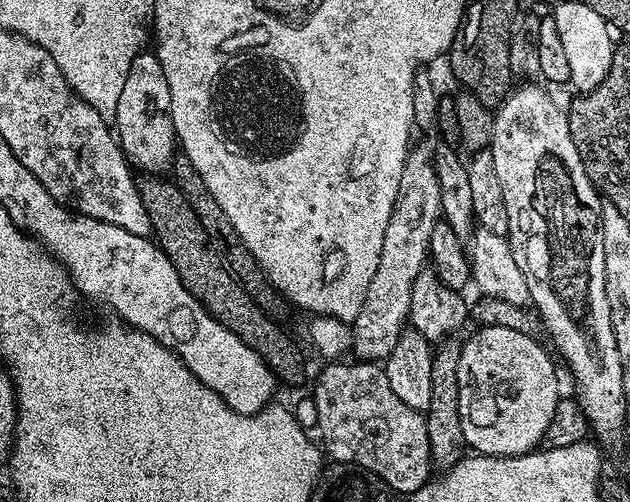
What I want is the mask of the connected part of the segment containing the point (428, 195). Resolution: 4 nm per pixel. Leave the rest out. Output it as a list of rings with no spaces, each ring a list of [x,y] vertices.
[[[415,142],[403,158],[400,169],[400,185],[394,193],[392,217],[386,219],[384,229],[384,246],[378,250],[376,273],[370,275],[368,289],[362,293],[360,313],[352,316],[352,351],[362,361],[384,361],[396,349],[396,341],[407,328],[410,317],[410,302],[412,301],[412,285],[416,277],[427,266],[430,255],[430,238],[432,229],[443,218],[441,211],[441,195],[439,178],[434,164],[435,144]]]

